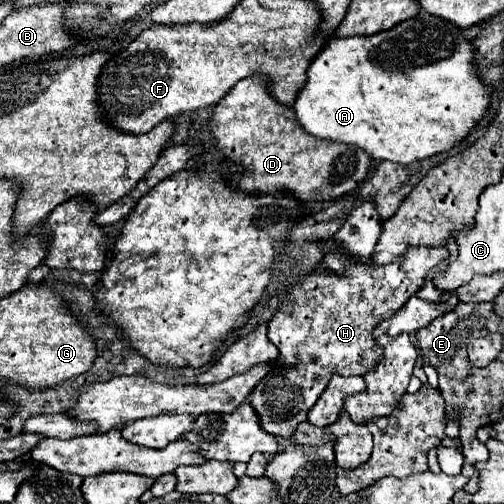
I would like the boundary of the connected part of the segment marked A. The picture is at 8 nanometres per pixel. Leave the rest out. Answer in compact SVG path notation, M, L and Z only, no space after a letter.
M420 9L418 17L402 21L396 27L382 31L382 33L376 33L376 35L370 35L370 37L360 37L360 35L358 37L344 37L344 39L332 37L320 49L320 53L312 59L312 63L308 67L308 79L294 101L294 115L296 115L296 121L300 123L300 127L318 139L360 147L376 161L392 161L392 163L408 165L408 163L432 157L436 153L448 151L456 143L460 143L470 133L470 129L482 119L482 115L486 113L488 103L490 103L488 95L490 95L490 89L480 81L480 77L476 75L476 71L472 67L472 45L470 45L470 39L464 37L464 31L460 27L456 27L452 23L444 23L444 19L436 19L436 17L432 17Z

